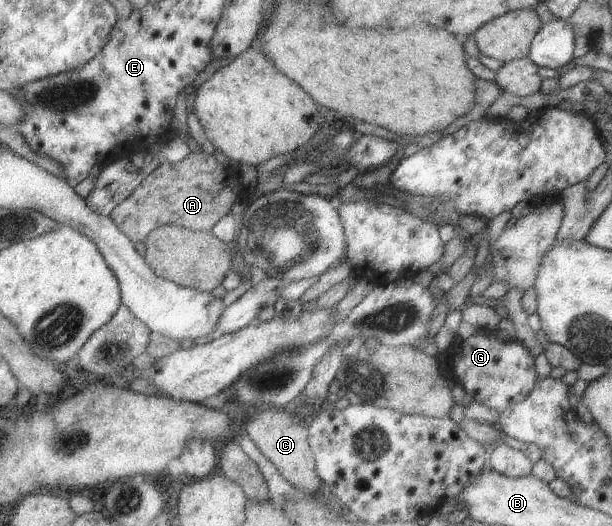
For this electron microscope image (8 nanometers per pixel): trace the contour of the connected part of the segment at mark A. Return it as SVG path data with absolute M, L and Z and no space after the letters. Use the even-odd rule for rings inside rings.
M204 151L190 152L185 159L178 162L164 162L156 170L153 170L142 184L132 193L130 198L124 200L114 208L111 217L121 228L122 232L132 242L144 243L150 233L160 226L176 224L190 230L213 230L214 225L230 212L232 204L243 199L246 193L244 184L240 180L238 167L232 169L224 166L215 153Z

